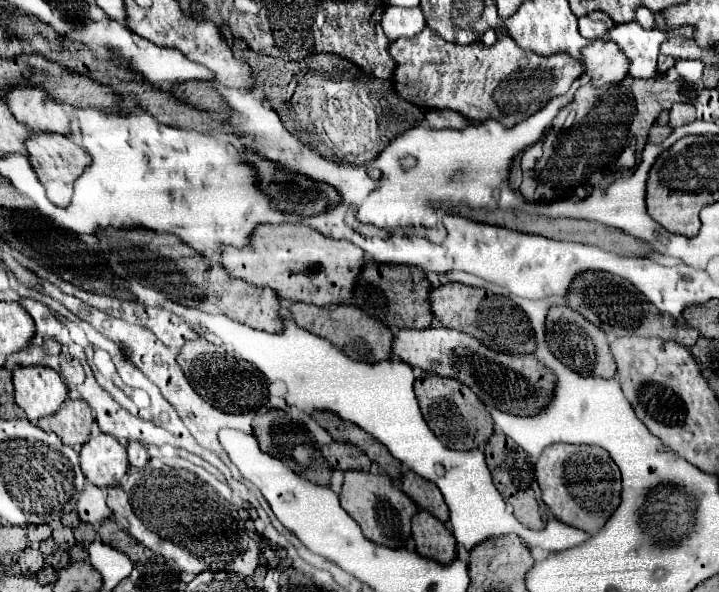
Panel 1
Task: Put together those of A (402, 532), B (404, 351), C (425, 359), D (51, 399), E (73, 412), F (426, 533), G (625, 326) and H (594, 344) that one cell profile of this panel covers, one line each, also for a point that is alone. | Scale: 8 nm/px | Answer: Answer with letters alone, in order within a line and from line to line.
A
B C
D
E
F
G
H

